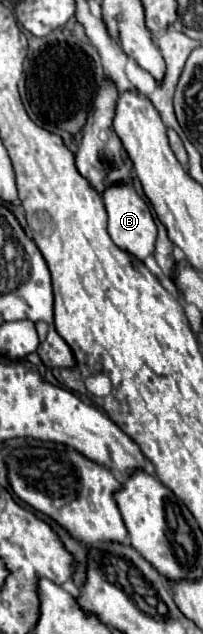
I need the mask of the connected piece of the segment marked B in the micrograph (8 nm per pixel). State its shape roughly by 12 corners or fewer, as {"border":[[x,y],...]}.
{"border":[[130,182],[102,192],[114,244],[140,260],[156,224]]}

